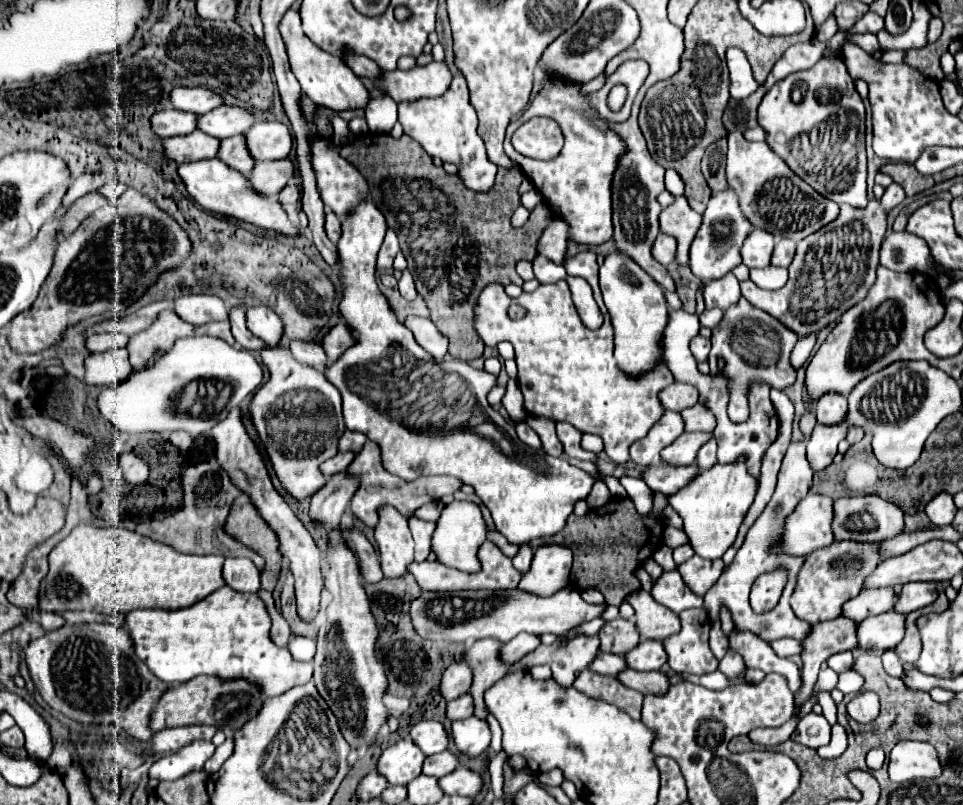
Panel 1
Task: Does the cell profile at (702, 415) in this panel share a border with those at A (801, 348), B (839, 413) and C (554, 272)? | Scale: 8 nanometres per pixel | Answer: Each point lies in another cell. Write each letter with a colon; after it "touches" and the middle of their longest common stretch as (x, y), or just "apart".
A: apart
B: apart
C: apart

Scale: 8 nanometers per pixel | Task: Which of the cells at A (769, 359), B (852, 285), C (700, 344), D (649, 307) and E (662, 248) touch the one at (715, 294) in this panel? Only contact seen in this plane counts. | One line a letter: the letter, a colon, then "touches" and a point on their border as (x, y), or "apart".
A: touches (733, 304)
B: touches (740, 289)
C: apart
D: apart
E: apart

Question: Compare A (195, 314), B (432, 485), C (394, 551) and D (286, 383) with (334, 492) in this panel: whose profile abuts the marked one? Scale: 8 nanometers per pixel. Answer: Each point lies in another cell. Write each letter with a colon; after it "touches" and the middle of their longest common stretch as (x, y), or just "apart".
A: apart
B: touches (359, 486)
C: apart
D: touches (316, 489)

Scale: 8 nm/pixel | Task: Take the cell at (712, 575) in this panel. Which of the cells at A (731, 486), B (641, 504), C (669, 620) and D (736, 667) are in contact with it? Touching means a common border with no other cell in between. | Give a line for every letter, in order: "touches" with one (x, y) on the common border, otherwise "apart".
A: touches (707, 558)
B: apart
C: apart
D: apart

